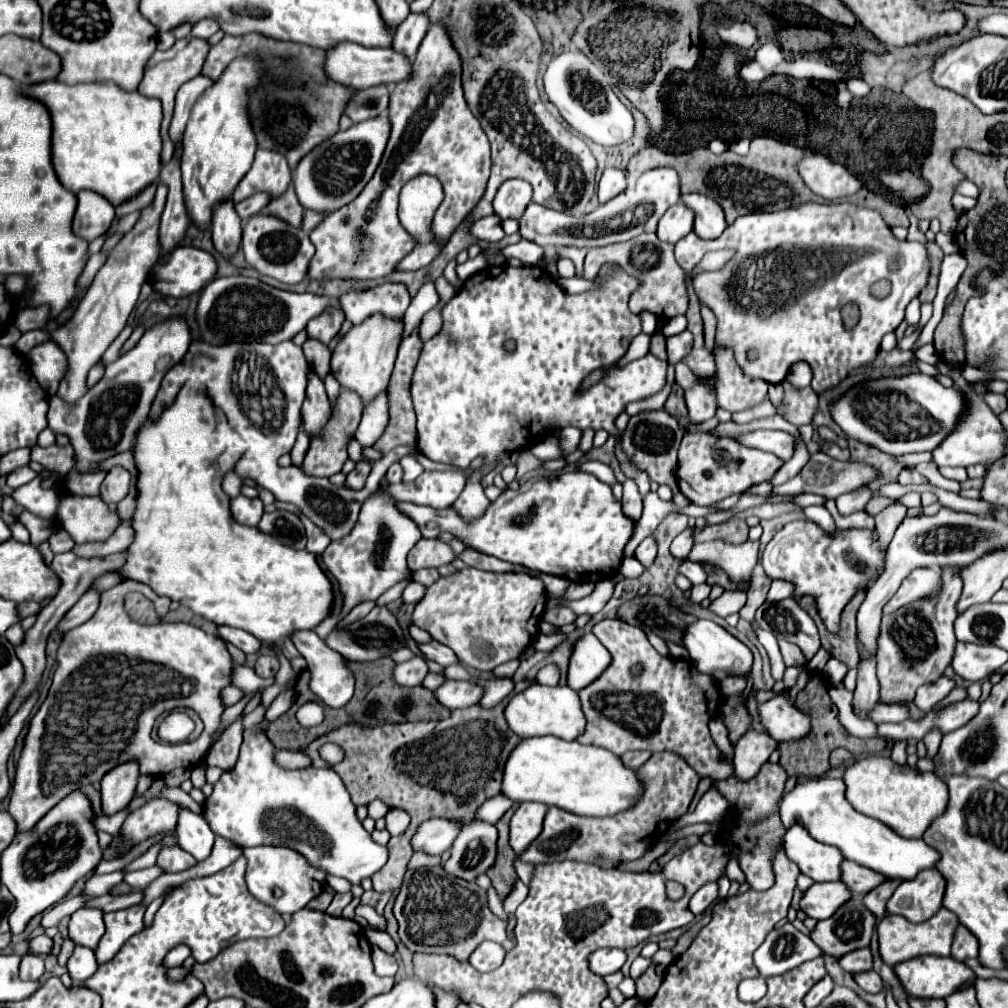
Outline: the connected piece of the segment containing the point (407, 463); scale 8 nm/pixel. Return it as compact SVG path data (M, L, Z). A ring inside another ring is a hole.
M404 456L404 458L400 460L400 464L402 464L402 468L404 468L404 482L416 480L416 478L424 472L424 468L422 468L422 466L418 464L418 460L412 458L412 456Z

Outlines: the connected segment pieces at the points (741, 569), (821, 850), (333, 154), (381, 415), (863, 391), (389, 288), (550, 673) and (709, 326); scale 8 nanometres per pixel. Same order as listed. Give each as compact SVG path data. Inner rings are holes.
M748 540L738 546L724 542L704 542L694 546L688 558L692 562L696 562L698 558L708 558L710 562L724 568L734 582L744 582L746 578L750 578L758 562L758 542Z
M798 824L788 828L784 836L784 852L794 864L798 864L800 872L814 882L832 882L840 878L840 864L844 860L840 850L816 842Z
M388 116L370 118L366 122L352 124L348 130L334 134L322 146L316 146L298 162L294 170L294 192L304 208L320 214L332 214L334 210L352 202L374 176L380 164L386 142L390 136Z
M384 390L364 408L360 426L356 430L356 440L364 448L372 448L374 442L378 442L378 438L382 436L382 430L386 430L386 422L390 422L390 414L388 414L386 390Z
M912 372L906 376L882 376L882 378L870 378L864 380L850 390L846 390L836 402L830 404L830 414L834 422L848 434L850 438L874 446L882 452L888 452L892 456L902 456L908 452L926 452L934 450L956 426L962 410L964 410L964 398L958 390L954 388L944 388L938 380L922 374L922 372Z
M384 282L368 290L346 292L340 296L340 306L346 312L346 320L360 324L374 312L384 312L390 318L400 318L410 304L410 294L404 284Z
M554 664L544 666L544 668L536 674L536 682L538 682L538 684L556 686L556 684L558 684L558 680L560 680L560 672L558 672L558 668L556 668Z
M702 306L702 320L704 320L704 338L706 346L714 348L714 336L716 336L716 316L708 306Z

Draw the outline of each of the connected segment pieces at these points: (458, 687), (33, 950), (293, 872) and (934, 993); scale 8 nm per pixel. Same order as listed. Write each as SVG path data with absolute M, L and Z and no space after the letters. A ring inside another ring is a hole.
M446 680L440 688L434 690L438 702L446 706L448 710L456 708L466 708L472 704L478 704L482 696L482 688L472 684L472 682L458 682L458 680Z
M40 934L28 942L28 952L30 954L48 954L52 950L52 938L46 934Z
M256 846L256 848L246 848L244 858L248 860L246 866L248 890L256 900L272 906L280 914L294 914L302 910L326 886L326 874L310 866L306 858L294 850L280 846Z
M916 958L914 962L904 962L902 966L894 966L894 972L904 986L904 992L912 998L946 998L956 990L972 986L976 980L972 968L954 958Z

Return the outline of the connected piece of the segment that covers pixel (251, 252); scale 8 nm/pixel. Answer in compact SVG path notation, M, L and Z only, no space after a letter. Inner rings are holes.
M256 214L252 216L244 226L242 236L242 250L246 256L246 262L256 268L260 274L270 276L284 284L298 284L308 276L308 264L314 256L314 246L308 238L308 234L300 228L294 228L274 216Z

